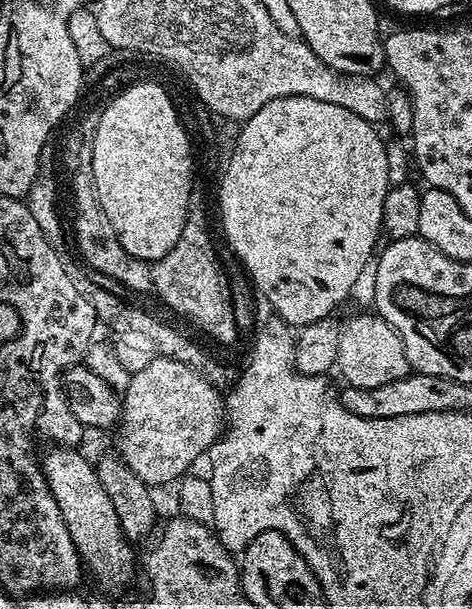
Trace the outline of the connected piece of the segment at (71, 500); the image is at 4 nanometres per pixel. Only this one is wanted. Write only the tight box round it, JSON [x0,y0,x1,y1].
[42,446,138,588]

